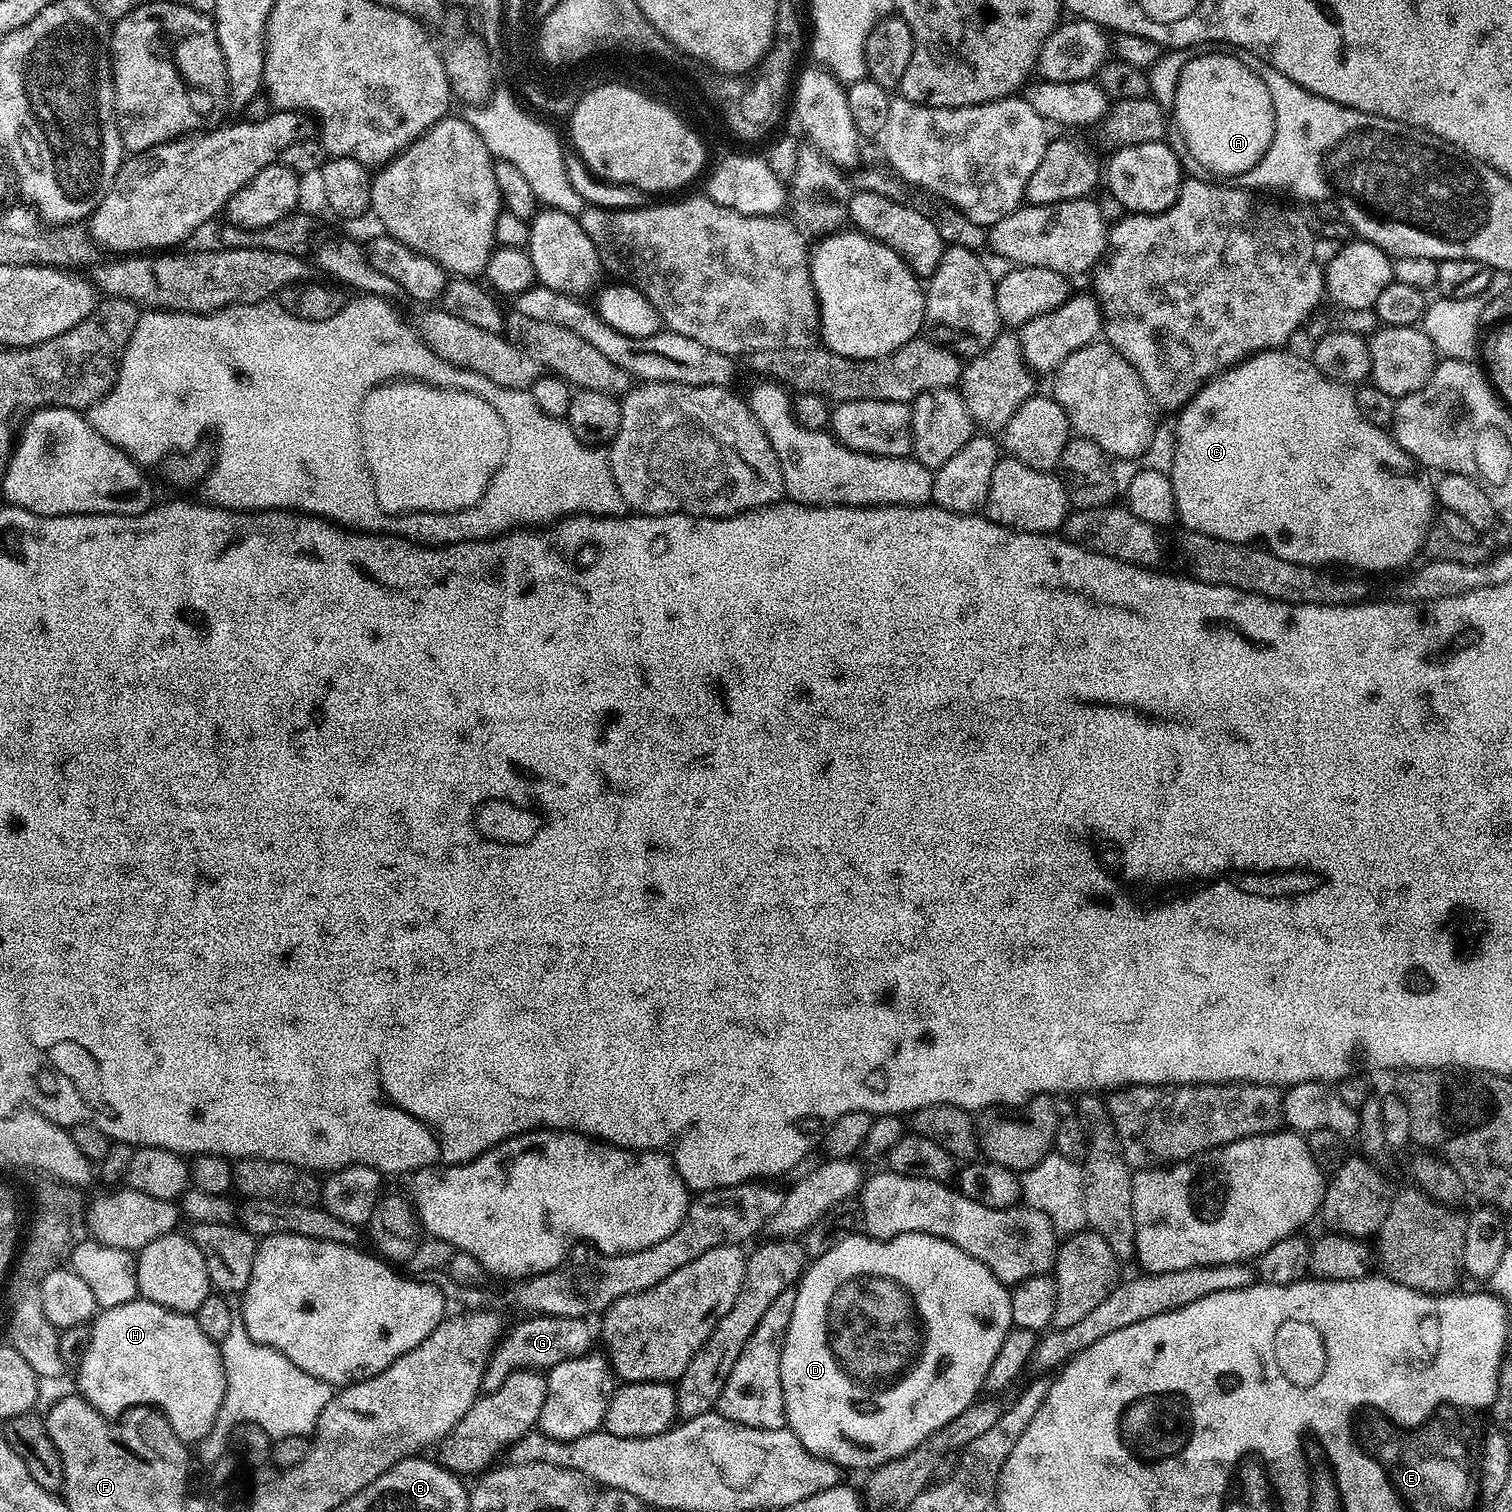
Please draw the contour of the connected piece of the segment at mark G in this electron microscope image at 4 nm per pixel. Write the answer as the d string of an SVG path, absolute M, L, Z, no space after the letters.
M529 1315L528 1320L516 1325L499 1341L498 1347L488 1357L484 1368L482 1388L484 1392L493 1392L502 1386L510 1374L521 1370L547 1370L558 1366L558 1362L587 1356L598 1344L598 1332L592 1329L592 1320L583 1316L542 1316Z

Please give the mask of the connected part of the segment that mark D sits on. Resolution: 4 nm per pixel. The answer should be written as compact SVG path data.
M921 1232L902 1234L889 1240L876 1240L867 1234L850 1235L826 1250L826 1254L815 1257L805 1267L795 1290L794 1314L790 1317L790 1330L786 1330L780 1363L784 1418L787 1427L792 1429L798 1442L802 1442L810 1454L834 1462L842 1470L871 1470L879 1464L904 1456L917 1448L923 1440L930 1438L930 1434L942 1430L946 1422L958 1418L966 1406L977 1403L981 1395L979 1392L984 1388L986 1374L990 1374L990 1365L994 1363L994 1357L1006 1334L1014 1327L1010 1314L1010 1292L1005 1284L994 1278L994 1274L982 1262L958 1250L958 1246Z

